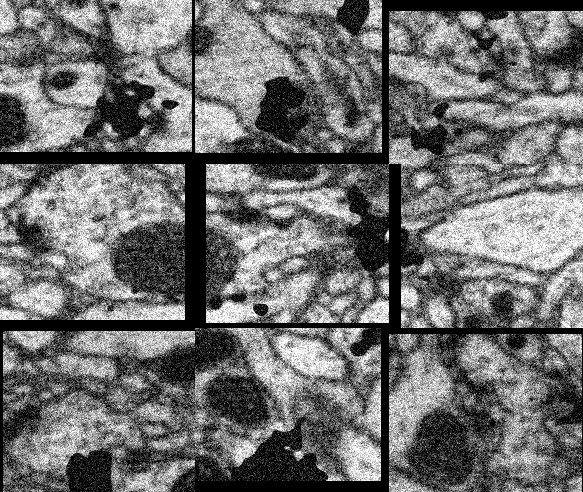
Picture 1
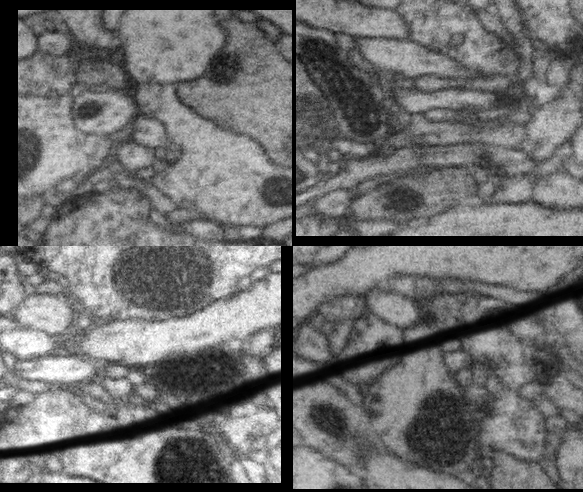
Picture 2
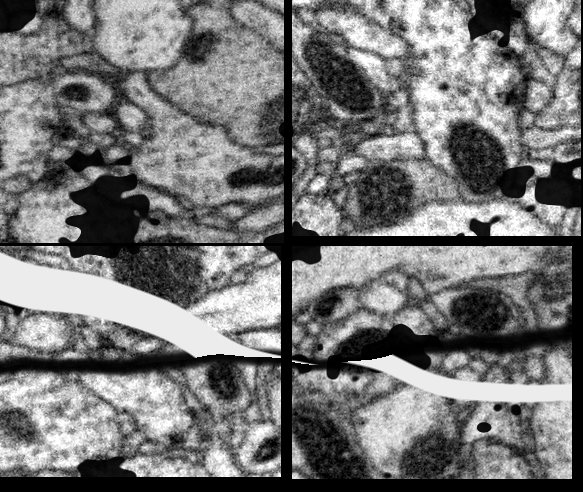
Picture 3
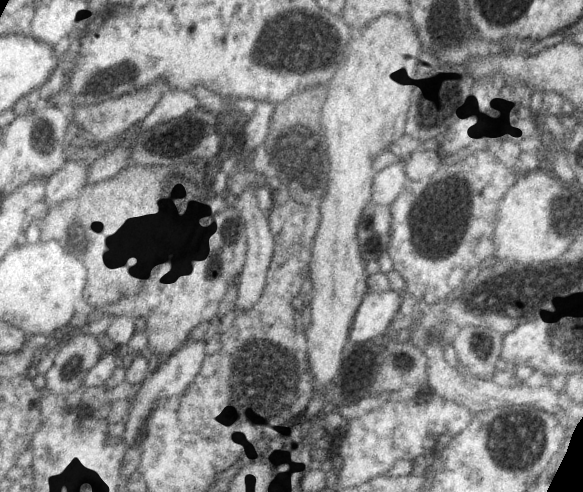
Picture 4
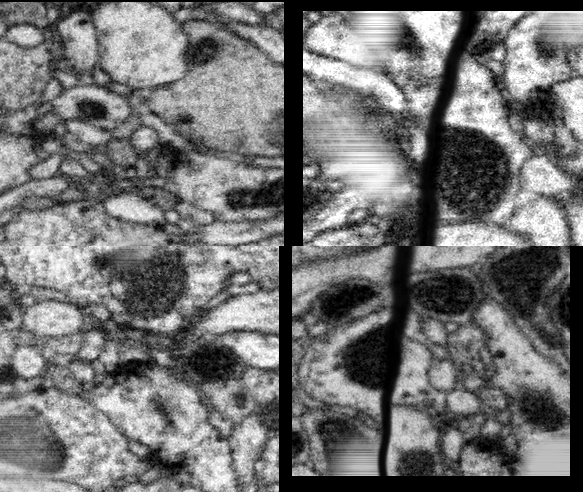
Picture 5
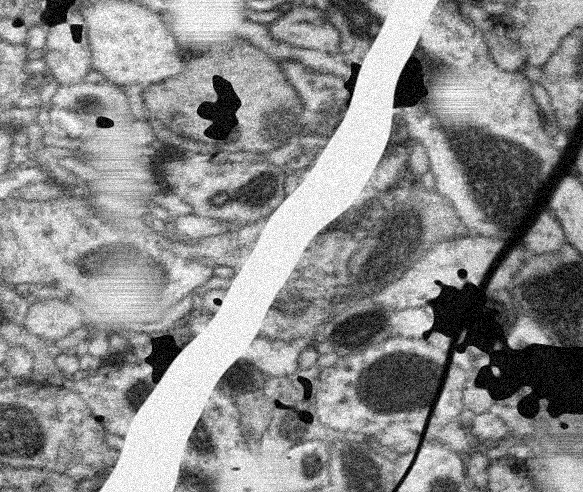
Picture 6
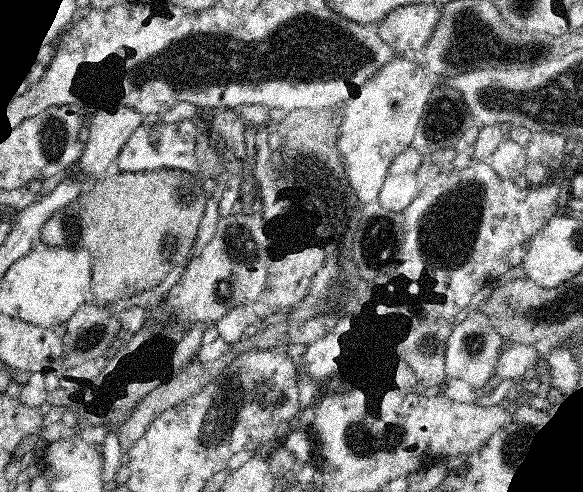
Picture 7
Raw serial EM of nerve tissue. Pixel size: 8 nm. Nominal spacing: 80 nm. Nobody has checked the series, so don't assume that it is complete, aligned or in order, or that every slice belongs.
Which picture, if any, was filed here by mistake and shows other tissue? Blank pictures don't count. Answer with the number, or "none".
none

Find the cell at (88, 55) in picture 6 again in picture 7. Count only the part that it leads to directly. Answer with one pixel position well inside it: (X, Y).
(19, 345)

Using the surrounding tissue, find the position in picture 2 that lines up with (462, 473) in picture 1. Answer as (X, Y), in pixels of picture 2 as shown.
(461, 448)

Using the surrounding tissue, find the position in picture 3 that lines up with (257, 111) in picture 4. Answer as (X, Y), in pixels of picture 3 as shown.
(399, 140)

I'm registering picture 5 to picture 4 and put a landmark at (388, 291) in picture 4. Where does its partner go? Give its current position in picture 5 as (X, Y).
(297, 338)

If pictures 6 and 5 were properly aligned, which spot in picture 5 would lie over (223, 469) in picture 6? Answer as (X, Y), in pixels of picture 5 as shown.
(193, 454)

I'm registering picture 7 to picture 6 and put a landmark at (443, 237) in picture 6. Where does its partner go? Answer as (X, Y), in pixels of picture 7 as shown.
(329, 128)

